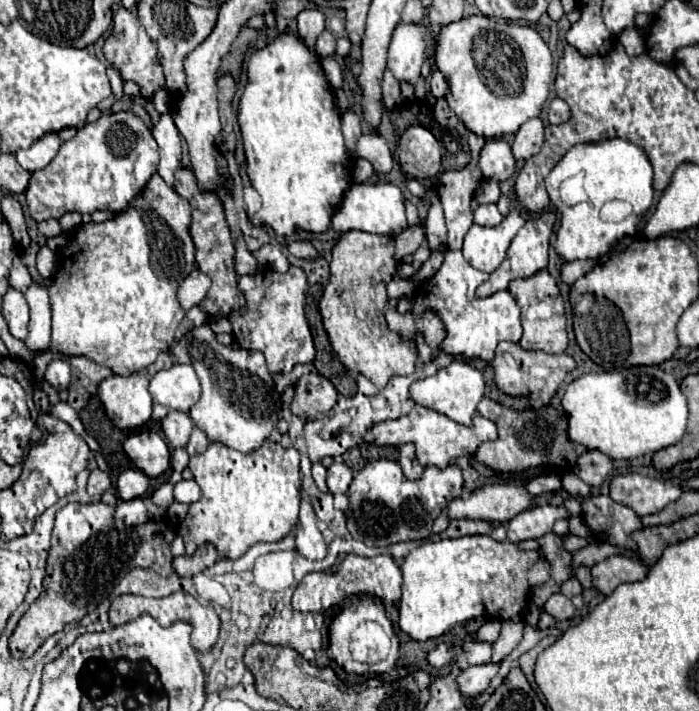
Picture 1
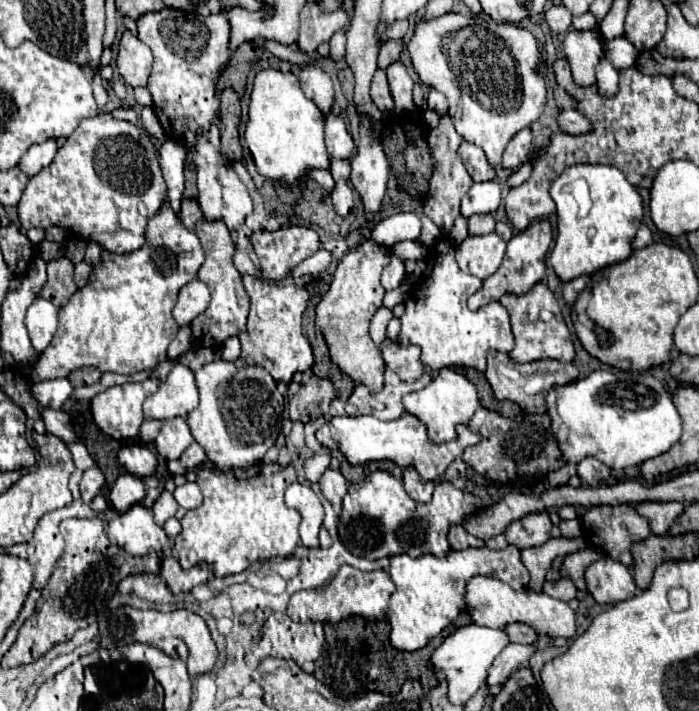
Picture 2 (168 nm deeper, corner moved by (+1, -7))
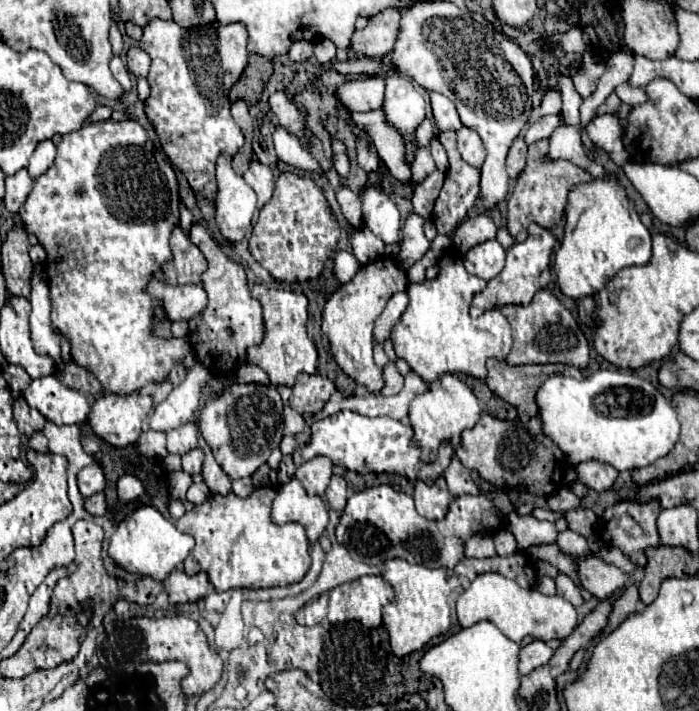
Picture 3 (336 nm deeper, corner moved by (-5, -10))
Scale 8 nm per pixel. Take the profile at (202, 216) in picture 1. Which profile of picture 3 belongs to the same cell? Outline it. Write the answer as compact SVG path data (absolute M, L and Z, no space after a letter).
M193 223L189 231L191 241L203 251L209 261L209 269L203 273L203 289L209 295L209 305L205 311L197 315L197 319L189 325L189 339L193 353L199 363L209 367L209 371L217 375L233 375L241 365L245 365L245 351L251 345L259 345L263 339L263 317L261 303L249 293L247 277L243 265L233 261L223 249L215 243L215 239L207 233L201 223Z

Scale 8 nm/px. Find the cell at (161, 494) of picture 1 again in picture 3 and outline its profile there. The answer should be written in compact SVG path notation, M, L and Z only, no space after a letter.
M197 447L197 449L193 449L193 451L183 455L183 467L181 469L185 473L189 473L189 475L197 475L197 473L201 473L203 459L205 459L205 453L203 453L203 449Z

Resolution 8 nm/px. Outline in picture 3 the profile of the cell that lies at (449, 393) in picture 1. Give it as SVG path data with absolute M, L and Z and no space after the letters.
M445 373L423 395L417 395L409 405L409 419L415 431L415 443L423 447L423 461L435 461L439 445L445 439L459 439L463 429L473 427L481 417L481 407L473 391L455 375Z

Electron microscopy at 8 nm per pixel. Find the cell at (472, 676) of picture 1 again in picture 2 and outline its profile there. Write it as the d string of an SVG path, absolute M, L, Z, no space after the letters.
M515 642L507 644L489 670L489 686L503 684L517 668L525 666L533 654L535 654L533 644L515 644Z

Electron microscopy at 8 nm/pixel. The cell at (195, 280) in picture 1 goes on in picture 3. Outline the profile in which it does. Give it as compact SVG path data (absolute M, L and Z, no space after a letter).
M151 279L145 291L153 299L165 301L165 310L171 321L189 321L207 307L207 293L203 285L171 286Z

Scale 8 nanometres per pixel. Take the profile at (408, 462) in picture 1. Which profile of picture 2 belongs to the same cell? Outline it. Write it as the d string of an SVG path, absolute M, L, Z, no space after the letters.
M405 468L403 470L403 484L407 494L415 500L415 502L429 502L431 494L435 490L435 482L421 482L419 474L415 468Z

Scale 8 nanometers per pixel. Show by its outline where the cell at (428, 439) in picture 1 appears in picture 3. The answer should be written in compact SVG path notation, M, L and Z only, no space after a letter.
M339 411L337 415L325 417L317 423L311 425L311 443L305 445L303 449L297 449L293 453L295 465L301 465L313 457L329 457L335 465L343 465L349 471L355 473L399 473L405 475L411 481L425 481L425 483L435 483L437 477L443 475L443 471L449 467L451 457L455 453L455 447L451 441L445 441L441 451L439 451L439 459L433 463L425 463L423 457L423 449L413 441L413 427L411 425L403 425L401 421L395 421L391 417L363 417L359 413L353 411Z

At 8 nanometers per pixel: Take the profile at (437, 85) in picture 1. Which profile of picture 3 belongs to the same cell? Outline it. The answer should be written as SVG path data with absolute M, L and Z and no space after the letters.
M431 93L431 107L433 107L433 117L439 131L449 131L449 129L459 131L459 127L463 127L455 111L455 103L445 95Z

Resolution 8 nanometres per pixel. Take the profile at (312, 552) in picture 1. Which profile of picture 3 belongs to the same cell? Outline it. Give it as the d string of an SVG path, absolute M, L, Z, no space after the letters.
M291 479L289 483L279 485L277 497L273 501L271 517L275 523L297 521L305 527L309 543L315 543L329 521L327 507L319 495L309 495L299 479Z

